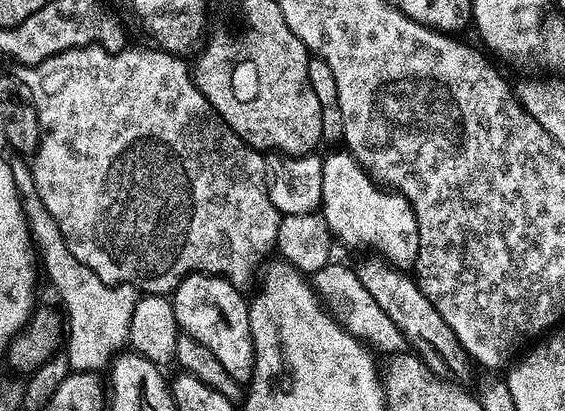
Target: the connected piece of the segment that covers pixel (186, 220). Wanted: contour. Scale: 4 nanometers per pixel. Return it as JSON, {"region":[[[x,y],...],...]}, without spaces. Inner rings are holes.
{"region":[[[101,44],[72,46],[70,50],[59,52],[37,66],[25,64],[20,67],[22,69],[21,74],[19,73],[20,85],[27,91],[28,97],[37,108],[37,119],[41,129],[37,149],[31,158],[32,189],[37,190],[38,196],[41,197],[38,198],[40,205],[44,206],[45,211],[55,220],[71,256],[87,264],[87,268],[91,268],[91,272],[95,272],[95,276],[99,276],[99,280],[103,280],[108,286],[136,286],[141,292],[168,295],[177,289],[182,278],[200,272],[220,274],[231,285],[245,288],[252,280],[253,273],[255,278],[259,267],[270,257],[268,254],[274,253],[279,224],[283,217],[269,195],[271,174],[268,169],[265,171],[266,155],[262,151],[254,150],[221,119],[216,108],[197,86],[190,63],[185,63],[184,57],[170,54],[169,51],[160,48],[129,49],[106,50]]]}

